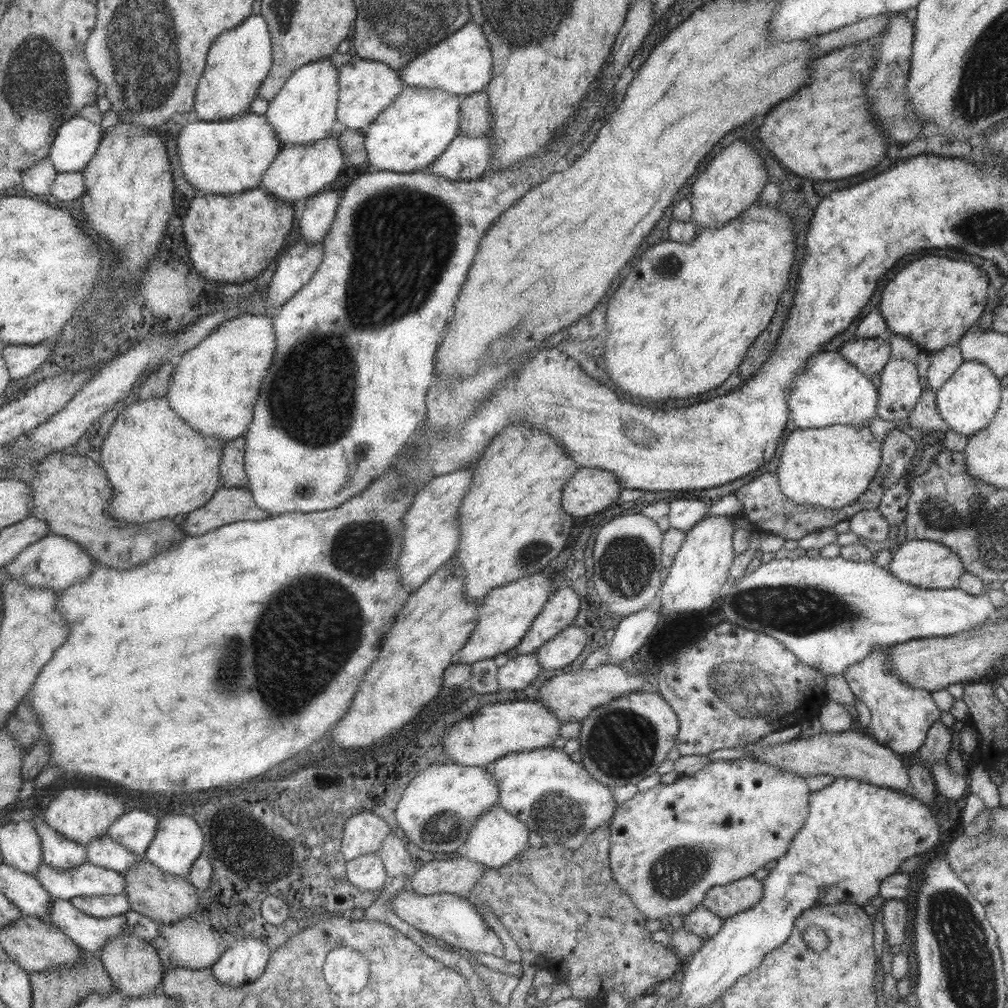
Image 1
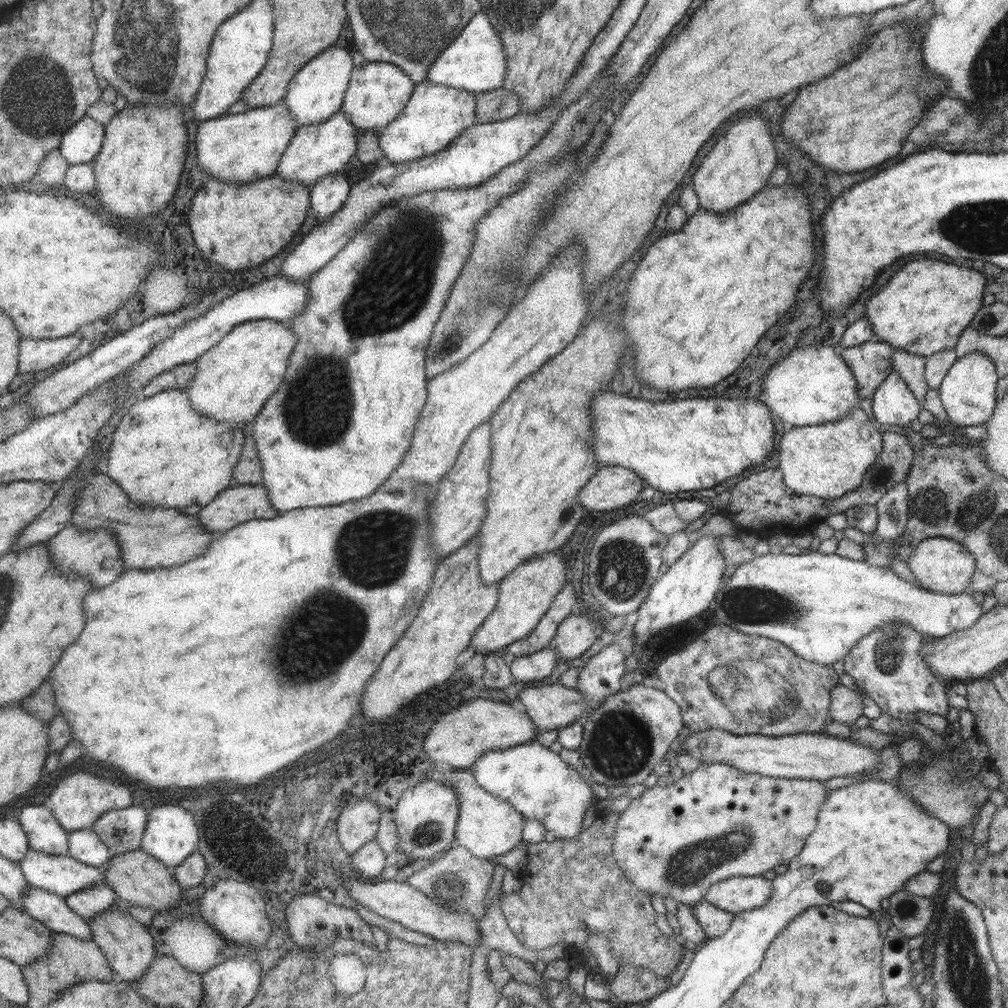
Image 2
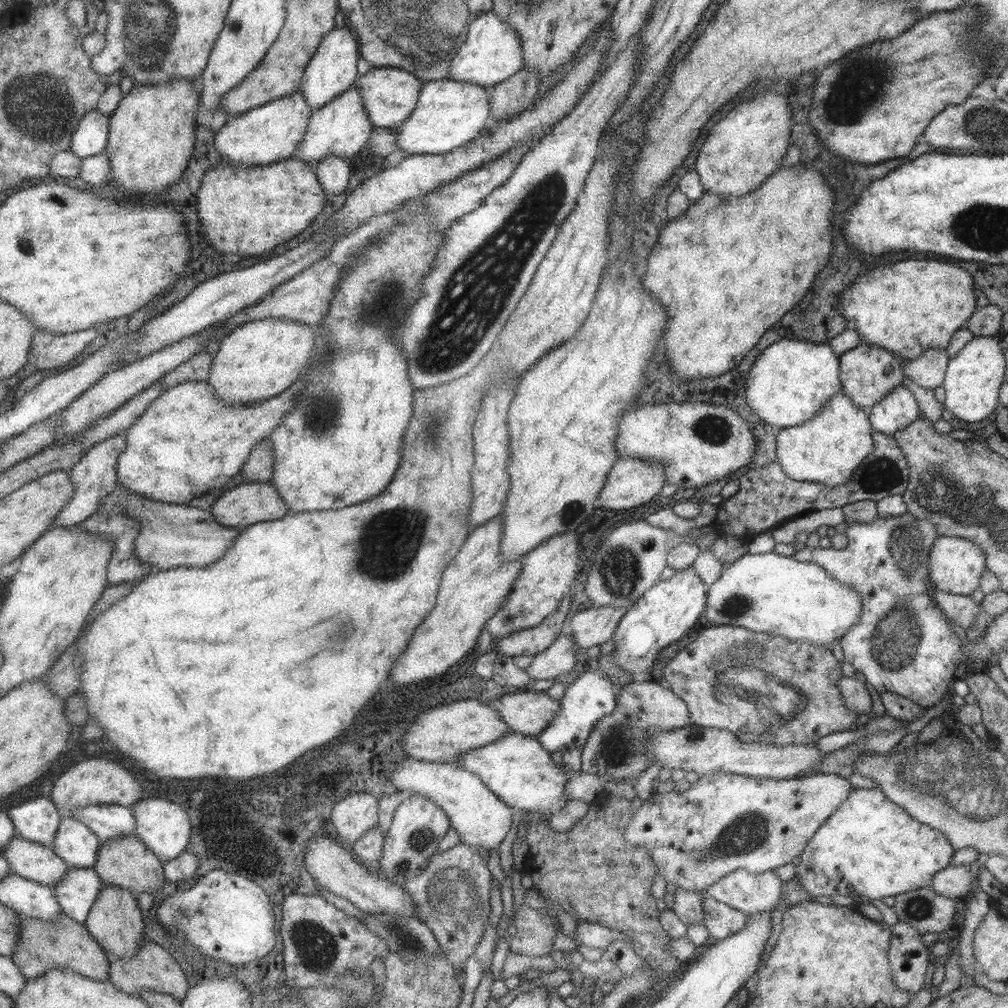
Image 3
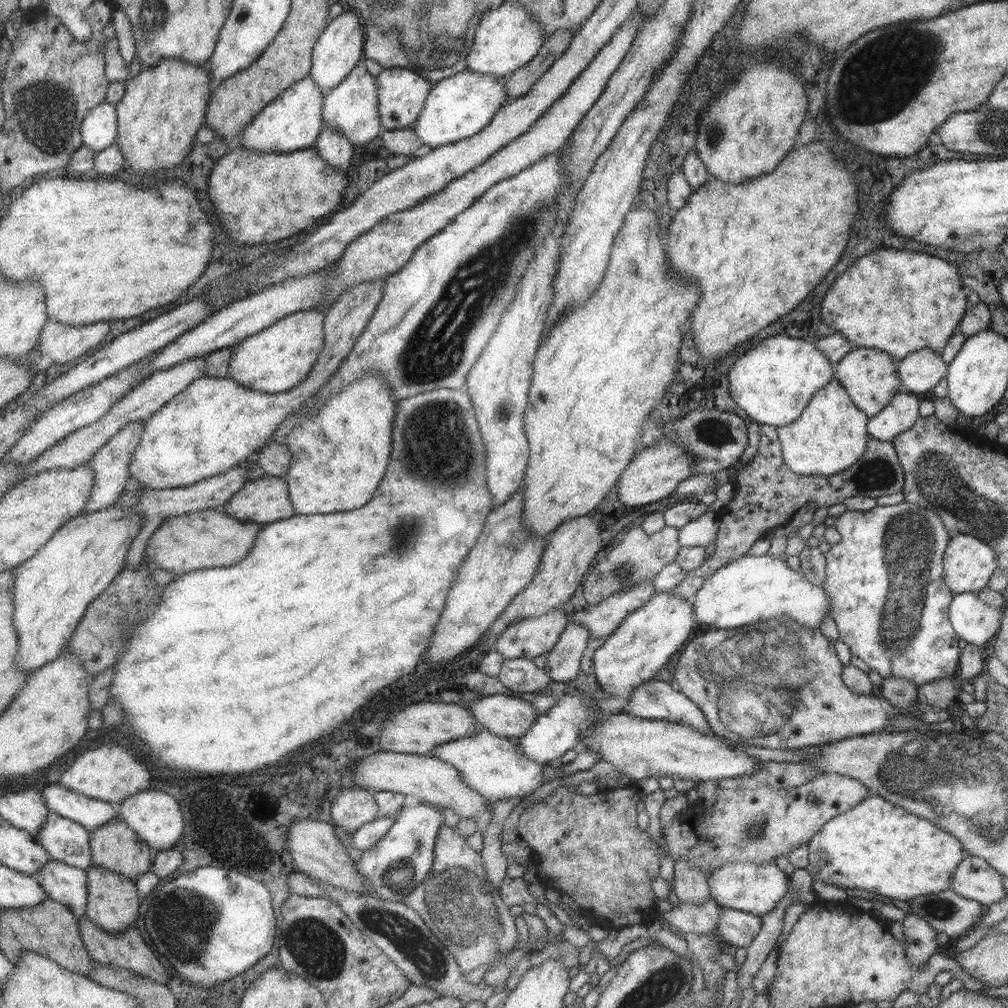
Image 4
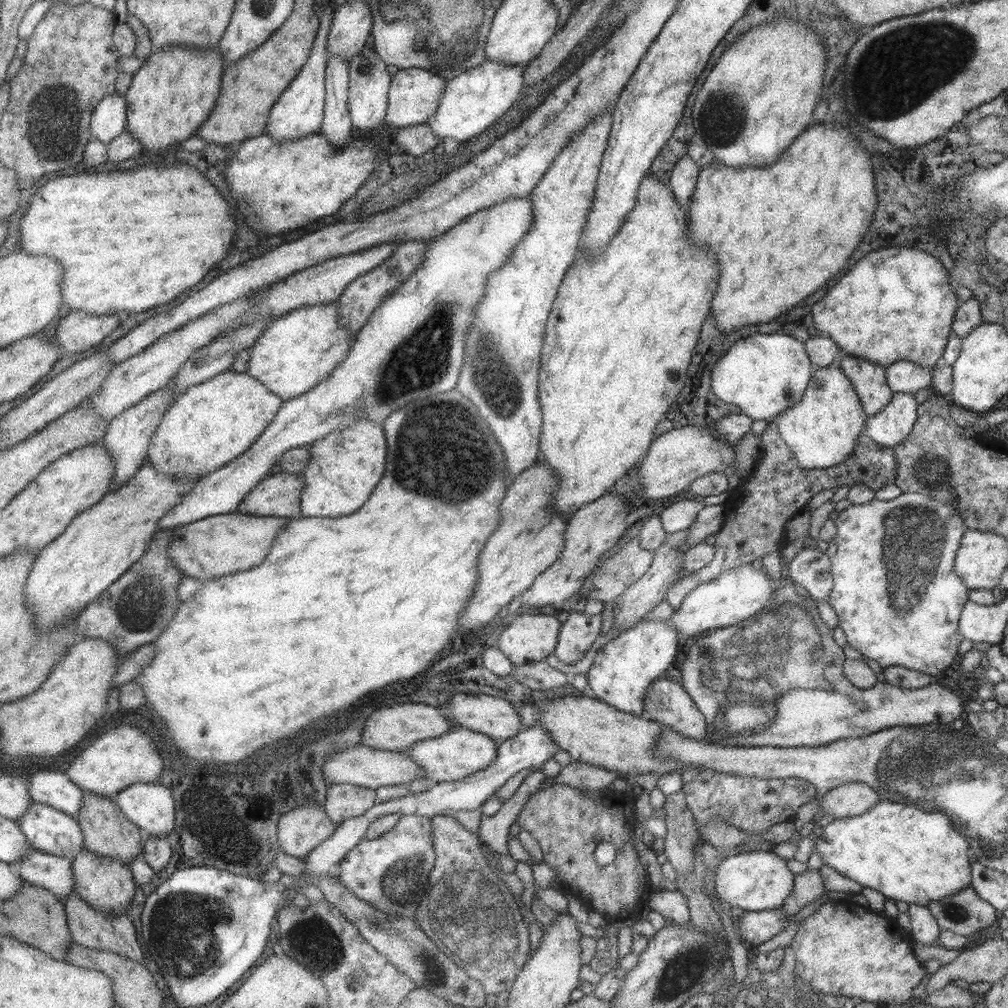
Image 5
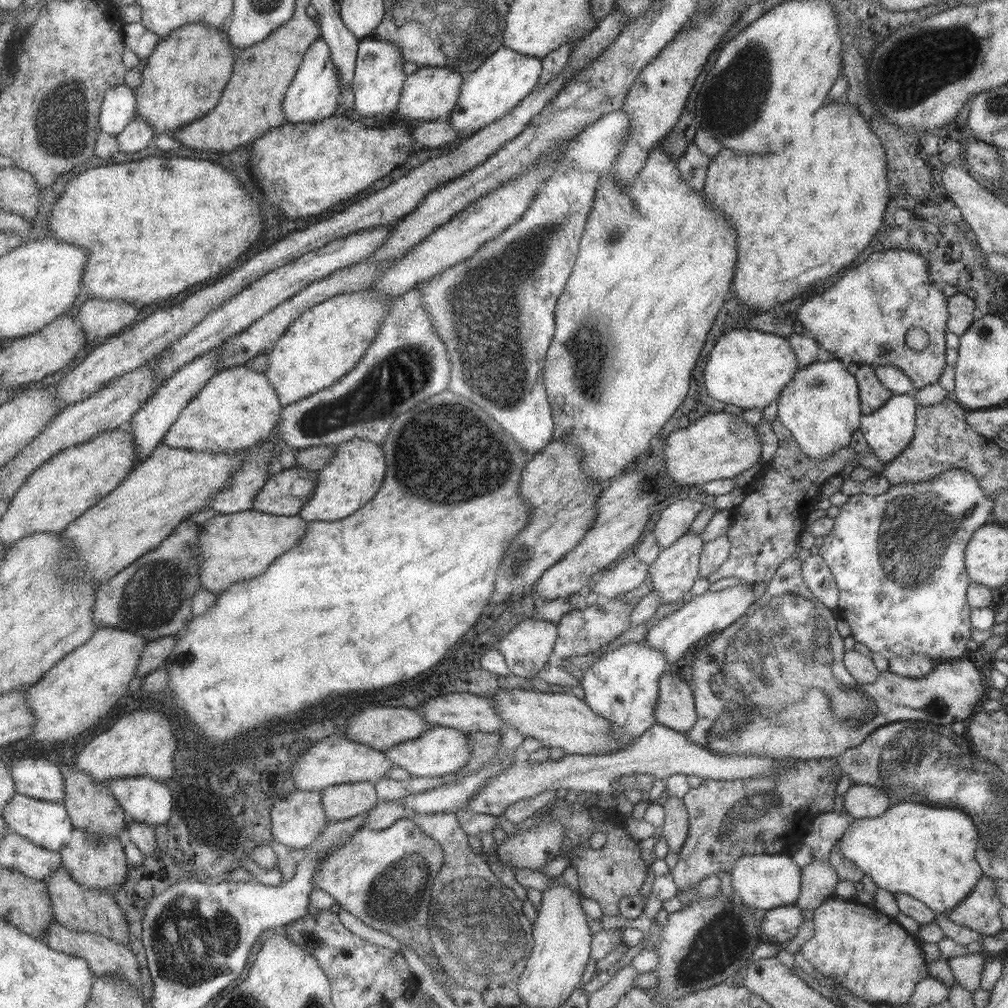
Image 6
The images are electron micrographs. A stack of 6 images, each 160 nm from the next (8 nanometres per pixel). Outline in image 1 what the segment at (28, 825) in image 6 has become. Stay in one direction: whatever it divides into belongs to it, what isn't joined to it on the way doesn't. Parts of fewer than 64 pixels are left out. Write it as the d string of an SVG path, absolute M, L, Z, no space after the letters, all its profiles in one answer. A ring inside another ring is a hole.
M108 835L95 838L86 847L89 863L120 873L129 870L145 857L143 854L135 854L127 850L120 842L115 842Z

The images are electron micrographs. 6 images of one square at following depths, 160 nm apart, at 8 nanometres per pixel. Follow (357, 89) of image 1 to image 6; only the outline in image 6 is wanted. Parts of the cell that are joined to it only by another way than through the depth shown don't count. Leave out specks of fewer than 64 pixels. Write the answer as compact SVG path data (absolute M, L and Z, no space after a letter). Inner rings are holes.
M418 67L407 77L402 101L397 112L405 118L412 118L413 120L430 121L448 118L452 110L455 109L464 81L464 76L459 71L453 70L453 67Z

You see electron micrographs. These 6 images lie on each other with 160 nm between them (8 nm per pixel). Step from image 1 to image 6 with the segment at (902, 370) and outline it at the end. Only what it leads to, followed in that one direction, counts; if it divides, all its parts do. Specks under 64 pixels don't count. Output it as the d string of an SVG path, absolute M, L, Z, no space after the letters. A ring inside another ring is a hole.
M908 393L891 395L877 410L860 418L859 429L868 449L881 465L888 464L906 449L915 430L916 408L918 404Z

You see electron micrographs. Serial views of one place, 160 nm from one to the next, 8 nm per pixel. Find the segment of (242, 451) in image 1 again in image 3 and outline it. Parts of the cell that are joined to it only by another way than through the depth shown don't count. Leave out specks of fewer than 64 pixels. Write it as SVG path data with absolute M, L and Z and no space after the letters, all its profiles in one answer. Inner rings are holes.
M266 439L254 447L250 460L243 468L243 477L250 481L267 482L274 478L275 447L271 439Z

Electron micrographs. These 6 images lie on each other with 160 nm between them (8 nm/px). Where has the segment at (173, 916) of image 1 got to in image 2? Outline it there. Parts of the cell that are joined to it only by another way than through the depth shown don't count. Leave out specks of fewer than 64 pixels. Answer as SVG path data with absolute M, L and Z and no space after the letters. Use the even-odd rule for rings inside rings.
M142 847L114 855L101 869L105 873L106 883L113 887L126 905L146 906L159 911L167 910L169 906L177 906L177 902L181 900L183 890L175 879L173 868L165 866Z

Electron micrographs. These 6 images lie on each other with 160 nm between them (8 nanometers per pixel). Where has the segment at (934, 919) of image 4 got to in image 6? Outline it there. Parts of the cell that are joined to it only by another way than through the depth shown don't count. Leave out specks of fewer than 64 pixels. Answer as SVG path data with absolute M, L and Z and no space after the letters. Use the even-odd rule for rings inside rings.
M982 875L966 898L943 914L947 915L951 922L975 930L981 936L997 935L1002 929L998 915L1002 904L994 893L996 892L994 888L996 888L994 879Z

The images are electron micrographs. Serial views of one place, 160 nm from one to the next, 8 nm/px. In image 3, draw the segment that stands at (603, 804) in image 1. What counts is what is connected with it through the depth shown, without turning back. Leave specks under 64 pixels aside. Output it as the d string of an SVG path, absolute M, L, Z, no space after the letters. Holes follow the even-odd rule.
M514 733L503 734L487 746L461 754L455 762L459 767L471 771L471 774L476 774L479 780L512 810L537 812L546 818L559 812L568 800L563 795L567 780L560 769L561 764L555 763L550 754L543 751L537 738Z

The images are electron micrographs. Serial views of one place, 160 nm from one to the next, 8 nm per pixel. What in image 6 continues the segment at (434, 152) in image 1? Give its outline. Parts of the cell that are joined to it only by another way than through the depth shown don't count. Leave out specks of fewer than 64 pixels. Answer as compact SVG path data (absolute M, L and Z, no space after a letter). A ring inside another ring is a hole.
M499 47L488 56L463 82L460 96L456 101L449 120L460 132L460 136L470 135L470 130L479 130L490 122L501 118L530 93L541 74L541 59L516 53L507 47Z

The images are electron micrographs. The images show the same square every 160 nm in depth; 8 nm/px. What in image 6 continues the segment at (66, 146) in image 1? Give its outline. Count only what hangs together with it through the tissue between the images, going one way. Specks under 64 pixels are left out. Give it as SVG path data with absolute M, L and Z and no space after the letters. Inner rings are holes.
M125 84L109 89L102 104L101 132L121 134L138 115L136 89Z

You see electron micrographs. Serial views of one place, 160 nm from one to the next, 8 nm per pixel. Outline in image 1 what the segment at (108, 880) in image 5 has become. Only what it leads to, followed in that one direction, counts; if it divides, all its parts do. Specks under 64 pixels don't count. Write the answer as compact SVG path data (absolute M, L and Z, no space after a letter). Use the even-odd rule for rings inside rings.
M119 935L109 940L100 951L101 962L112 976L116 988L121 989L127 996L140 997L159 992L167 970L158 950L147 939L137 935Z

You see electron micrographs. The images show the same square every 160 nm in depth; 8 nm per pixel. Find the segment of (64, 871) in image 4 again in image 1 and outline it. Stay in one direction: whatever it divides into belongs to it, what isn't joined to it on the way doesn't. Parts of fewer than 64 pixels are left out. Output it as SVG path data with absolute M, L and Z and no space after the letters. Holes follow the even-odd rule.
M106 894L103 896L75 897L70 900L79 910L95 918L109 918L129 912L132 904L128 896L123 894Z

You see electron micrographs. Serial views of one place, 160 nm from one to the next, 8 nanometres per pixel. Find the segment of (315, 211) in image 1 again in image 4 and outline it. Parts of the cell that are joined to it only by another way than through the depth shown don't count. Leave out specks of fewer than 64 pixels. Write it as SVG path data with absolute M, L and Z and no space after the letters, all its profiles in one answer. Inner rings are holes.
M324 127L316 146L330 167L342 171L351 169L354 144L339 129Z

